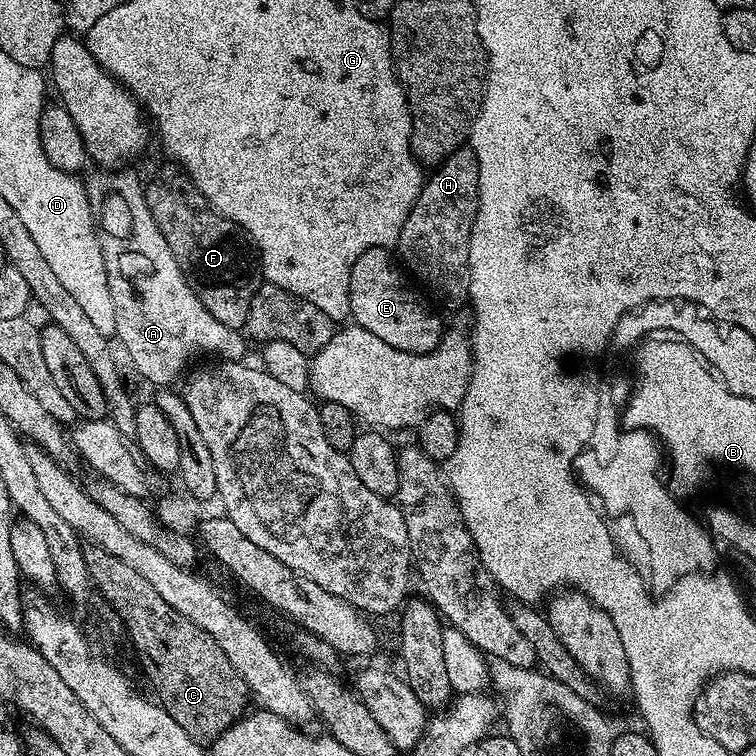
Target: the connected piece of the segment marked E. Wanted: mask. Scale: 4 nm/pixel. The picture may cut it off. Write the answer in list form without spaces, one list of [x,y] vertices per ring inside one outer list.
[[[375,248],[366,250],[357,258],[350,274],[348,311],[355,327],[365,328],[370,334],[374,334],[374,338],[386,342],[386,346],[390,346],[395,352],[409,356],[425,356],[440,344],[440,338],[446,331],[445,325],[440,325],[439,318],[424,305],[423,298],[408,285],[409,277],[402,271],[394,256],[392,261],[391,255],[393,256],[393,253],[387,248]]]

